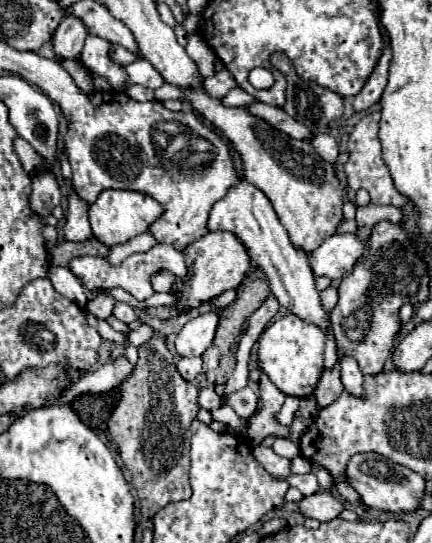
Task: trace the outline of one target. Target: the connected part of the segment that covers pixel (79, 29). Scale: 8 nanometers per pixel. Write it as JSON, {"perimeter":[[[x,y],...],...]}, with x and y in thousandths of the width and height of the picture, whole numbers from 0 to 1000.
{"perimeter":[[[157,29],[144,37],[144,44],[134,48],[134,55],[120,66],[120,85],[125,85],[125,99],[130,110],[185,110],[185,92],[194,85],[194,70],[204,66],[204,55],[194,52],[194,44],[171,33]]]}

